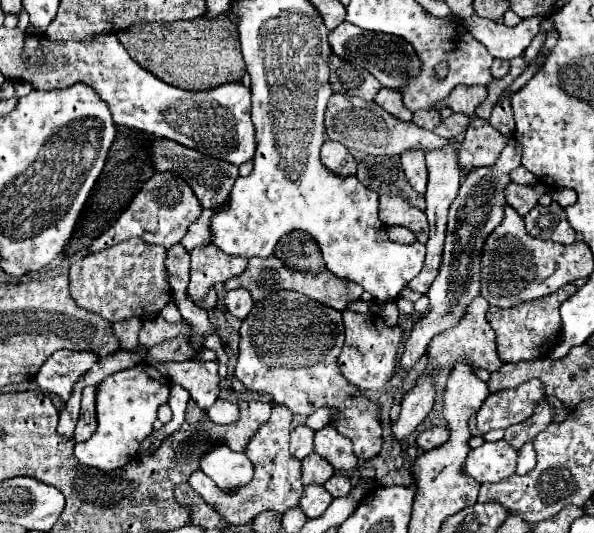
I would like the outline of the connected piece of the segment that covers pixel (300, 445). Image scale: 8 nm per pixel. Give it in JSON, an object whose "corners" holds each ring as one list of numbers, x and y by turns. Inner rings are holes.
{"corners":[[300,425,296,427,292,433,290,433,290,453,302,461,306,455,310,455,314,451,314,431,308,429,306,425]]}

